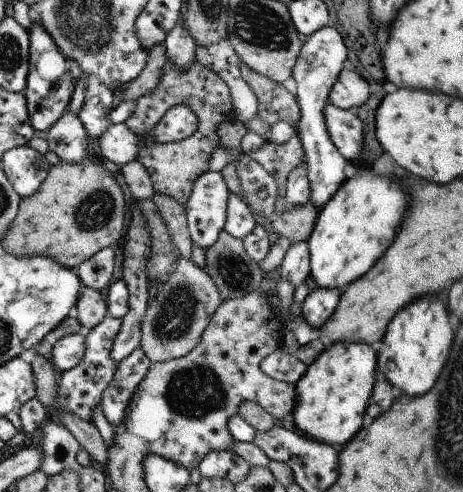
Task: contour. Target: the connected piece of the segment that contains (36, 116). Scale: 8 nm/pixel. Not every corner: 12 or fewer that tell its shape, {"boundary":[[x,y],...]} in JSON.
{"boundary":[[31,18],[24,94],[39,135],[68,111],[81,66]]}

